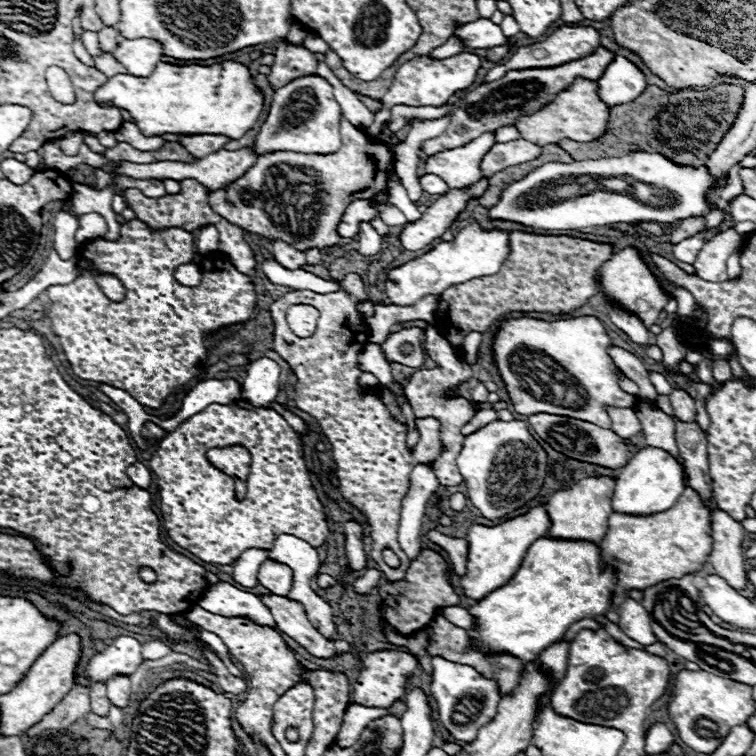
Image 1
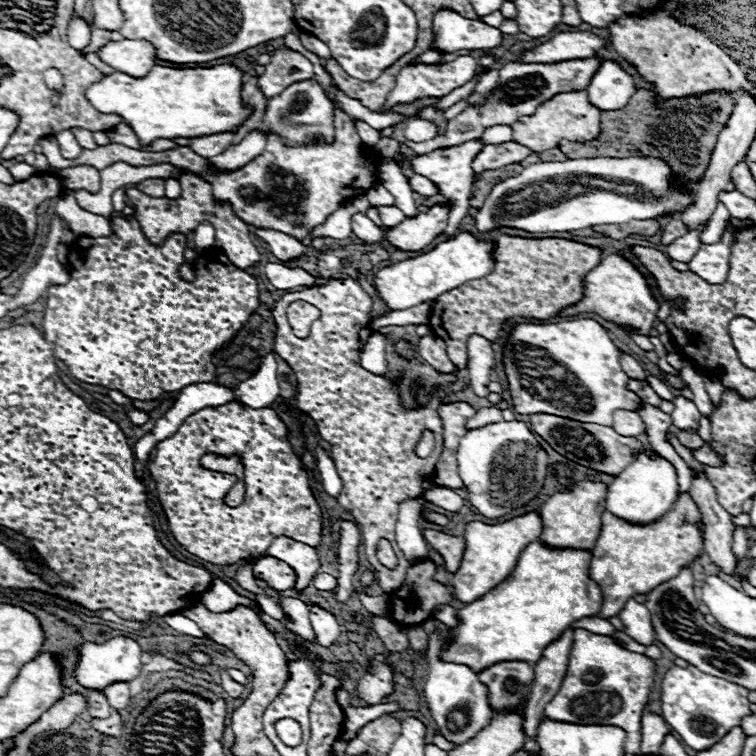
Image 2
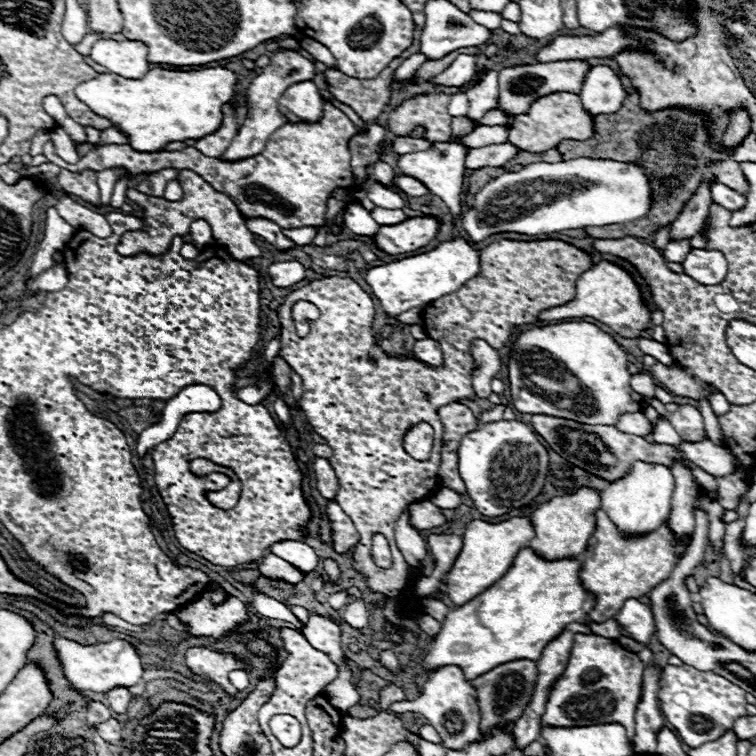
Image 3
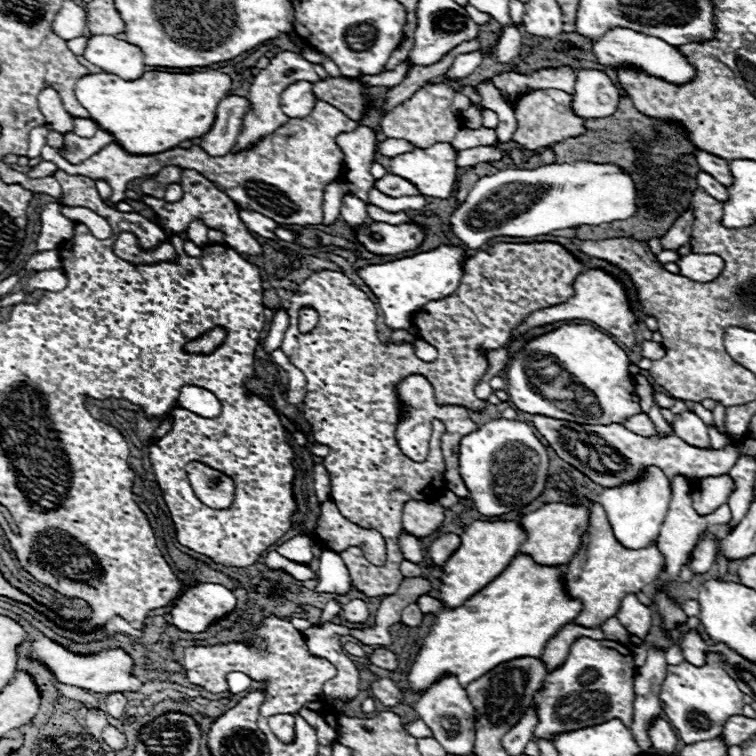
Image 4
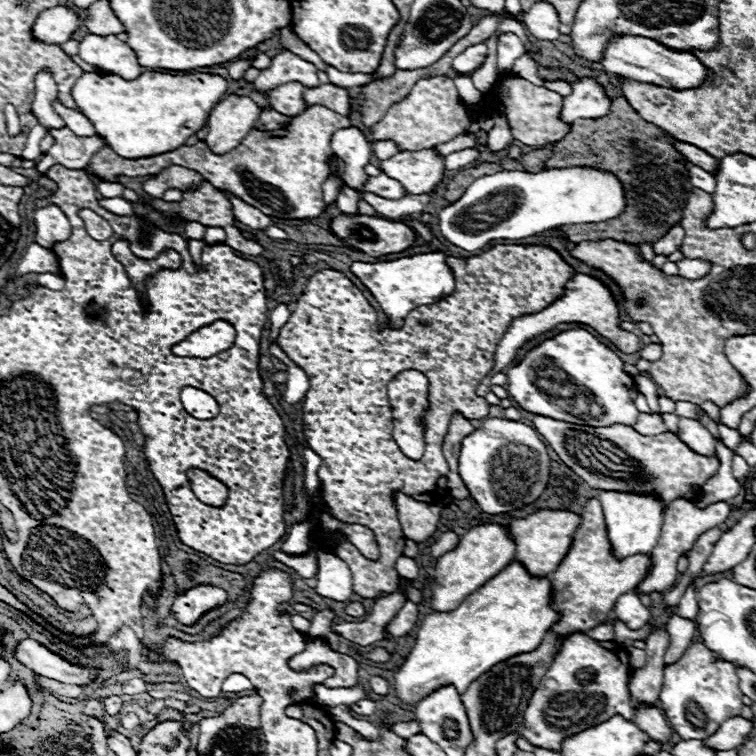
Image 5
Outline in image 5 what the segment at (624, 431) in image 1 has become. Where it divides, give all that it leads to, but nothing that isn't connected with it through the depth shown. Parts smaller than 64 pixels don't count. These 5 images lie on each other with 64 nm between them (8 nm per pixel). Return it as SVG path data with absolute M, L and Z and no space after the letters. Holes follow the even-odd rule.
M640 414L634 428L640 434L662 434L666 430L666 424L662 420L662 414Z

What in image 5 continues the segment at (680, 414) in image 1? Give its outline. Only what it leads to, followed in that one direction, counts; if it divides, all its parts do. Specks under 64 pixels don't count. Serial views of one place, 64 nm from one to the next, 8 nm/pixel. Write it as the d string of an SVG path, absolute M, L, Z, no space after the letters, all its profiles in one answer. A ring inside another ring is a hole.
M680 418L680 440L690 448L696 450L696 454L716 454L714 438L712 434L698 422L690 418Z

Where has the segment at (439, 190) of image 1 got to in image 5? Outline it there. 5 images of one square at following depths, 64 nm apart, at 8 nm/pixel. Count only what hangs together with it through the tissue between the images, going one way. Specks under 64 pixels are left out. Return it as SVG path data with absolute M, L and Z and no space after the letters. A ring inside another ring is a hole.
M380 174L380 176L368 176L368 180L364 184L364 192L372 192L372 194L378 194L378 196L388 198L388 200L396 200L396 198L404 196L402 186L396 180L386 178L384 174Z

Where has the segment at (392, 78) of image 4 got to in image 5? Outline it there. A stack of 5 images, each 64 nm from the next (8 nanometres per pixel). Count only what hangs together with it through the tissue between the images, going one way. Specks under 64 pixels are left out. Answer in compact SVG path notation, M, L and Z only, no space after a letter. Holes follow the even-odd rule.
M326 66L326 74L330 76L332 84L344 86L344 88L356 88L356 86L364 86L364 84L372 82L372 78L368 74L346 74L346 72L340 72L332 66Z

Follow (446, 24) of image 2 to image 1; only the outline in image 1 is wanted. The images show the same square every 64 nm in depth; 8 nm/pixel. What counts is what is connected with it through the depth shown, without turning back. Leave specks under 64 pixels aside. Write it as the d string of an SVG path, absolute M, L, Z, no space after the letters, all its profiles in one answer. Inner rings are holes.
M488 18L458 26L454 30L454 36L458 36L466 48L494 48L506 42L506 36L502 34L500 26L492 24Z

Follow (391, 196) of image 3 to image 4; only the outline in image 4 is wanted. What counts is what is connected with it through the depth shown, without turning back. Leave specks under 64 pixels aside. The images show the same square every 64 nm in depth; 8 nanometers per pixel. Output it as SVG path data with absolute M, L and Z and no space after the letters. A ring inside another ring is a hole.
M372 188L368 192L368 202L386 210L386 212L408 212L408 210L424 210L426 208L426 198L424 196L402 196L402 198L390 198L386 194L382 194L380 190Z

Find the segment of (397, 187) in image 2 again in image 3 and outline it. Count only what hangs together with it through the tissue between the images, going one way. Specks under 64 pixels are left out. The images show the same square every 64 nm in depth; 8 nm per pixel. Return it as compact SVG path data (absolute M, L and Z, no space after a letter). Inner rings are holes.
M376 162L376 182L390 184L390 180L396 176L394 168L390 168L386 162Z

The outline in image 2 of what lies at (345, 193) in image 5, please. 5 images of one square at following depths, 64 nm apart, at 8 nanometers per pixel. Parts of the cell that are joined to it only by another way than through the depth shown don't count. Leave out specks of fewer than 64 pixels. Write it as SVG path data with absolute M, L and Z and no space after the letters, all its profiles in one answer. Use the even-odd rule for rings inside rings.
M360 212L352 216L352 232L366 244L376 244L382 240L382 228L378 228L366 214Z

